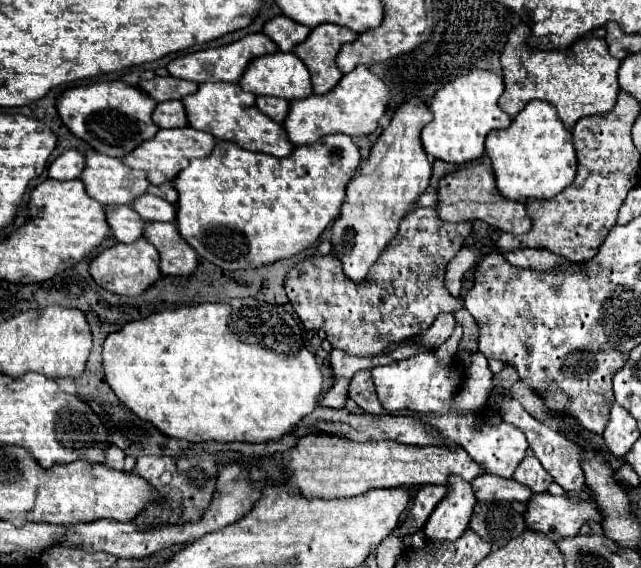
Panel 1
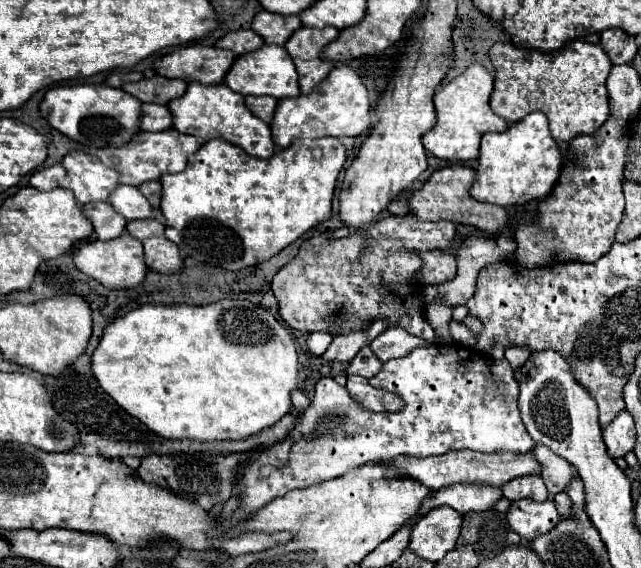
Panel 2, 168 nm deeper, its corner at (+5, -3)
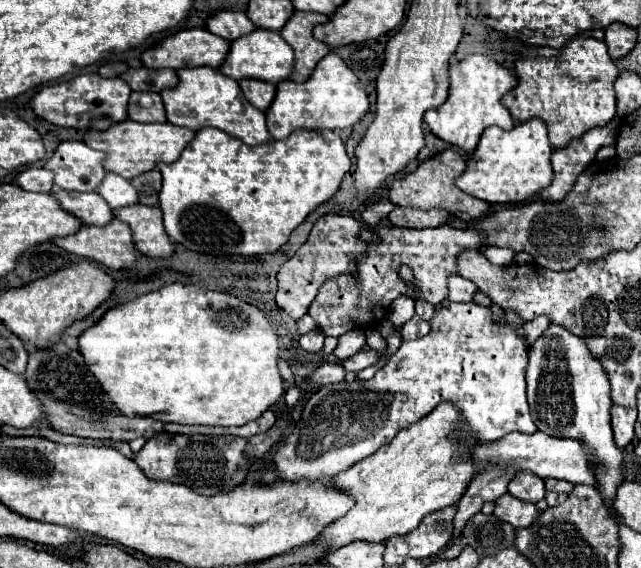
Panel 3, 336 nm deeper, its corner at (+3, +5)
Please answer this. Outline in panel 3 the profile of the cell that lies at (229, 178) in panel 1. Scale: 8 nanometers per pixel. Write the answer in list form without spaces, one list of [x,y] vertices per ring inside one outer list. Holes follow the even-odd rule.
[[[202,128],[176,162],[160,162],[158,168],[162,174],[160,208],[164,212],[166,234],[172,242],[214,256],[260,256],[276,252],[286,244],[292,230],[336,194],[342,176],[350,170],[350,158],[342,138],[332,130],[296,130],[286,140],[248,146],[218,128]]]

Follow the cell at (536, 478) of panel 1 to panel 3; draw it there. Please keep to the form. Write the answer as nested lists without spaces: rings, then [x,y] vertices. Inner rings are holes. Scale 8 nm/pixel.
[[[520,472],[512,478],[512,482],[508,484],[508,492],[514,498],[520,500],[528,500],[528,502],[538,502],[544,498],[546,488],[544,488],[544,480],[536,478],[536,474],[528,474],[528,472]]]

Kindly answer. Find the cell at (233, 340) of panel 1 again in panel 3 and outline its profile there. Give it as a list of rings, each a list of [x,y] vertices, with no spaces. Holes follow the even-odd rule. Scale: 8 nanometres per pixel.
[[[170,284],[170,286],[164,286],[156,292],[138,296],[130,302],[124,302],[124,304],[108,310],[98,324],[94,324],[92,328],[88,328],[86,332],[80,334],[78,346],[80,346],[80,352],[82,352],[88,368],[92,370],[92,374],[102,384],[108,398],[120,408],[120,412],[124,412],[130,418],[132,416],[152,416],[160,422],[174,422],[174,424],[244,426],[246,422],[260,418],[266,410],[270,410],[274,404],[278,404],[278,400],[284,396],[284,380],[282,380],[280,370],[278,370],[280,338],[274,330],[274,324],[268,320],[268,316],[260,308],[256,308],[256,306],[252,306],[252,304],[248,304],[236,296],[210,292],[210,290],[204,290],[200,286],[192,286],[192,284]]]

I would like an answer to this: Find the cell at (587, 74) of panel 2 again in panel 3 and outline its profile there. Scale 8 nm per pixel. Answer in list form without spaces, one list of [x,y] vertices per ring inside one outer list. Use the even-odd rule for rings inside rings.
[[[576,36],[560,50],[558,56],[522,58],[516,62],[514,70],[518,84],[502,98],[502,104],[516,122],[542,118],[548,126],[554,148],[566,146],[572,138],[580,138],[594,126],[608,124],[616,114],[614,80],[618,76],[618,68],[608,56],[606,44],[596,38]]]

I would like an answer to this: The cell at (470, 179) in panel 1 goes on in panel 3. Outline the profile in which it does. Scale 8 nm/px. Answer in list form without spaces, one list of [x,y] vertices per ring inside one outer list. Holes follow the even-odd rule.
[[[444,150],[440,154],[436,154],[434,158],[422,162],[414,172],[410,172],[406,178],[402,180],[394,180],[388,186],[388,198],[396,204],[396,206],[408,206],[408,208],[444,208],[450,214],[466,220],[466,222],[478,222],[482,220],[488,210],[490,204],[484,200],[478,200],[474,196],[468,196],[466,192],[462,192],[454,182],[456,178],[462,174],[462,170],[466,170],[466,160],[460,156],[460,152],[456,150]]]

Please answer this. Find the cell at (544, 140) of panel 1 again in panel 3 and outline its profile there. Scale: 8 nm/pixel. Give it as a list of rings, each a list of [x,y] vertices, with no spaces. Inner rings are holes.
[[[530,118],[530,122],[520,122],[512,130],[502,130],[498,126],[488,126],[478,142],[474,156],[468,160],[468,170],[456,180],[456,186],[480,200],[490,204],[516,204],[522,202],[540,190],[548,188],[552,182],[552,166],[550,154],[552,144],[548,140],[546,124],[538,118]]]

